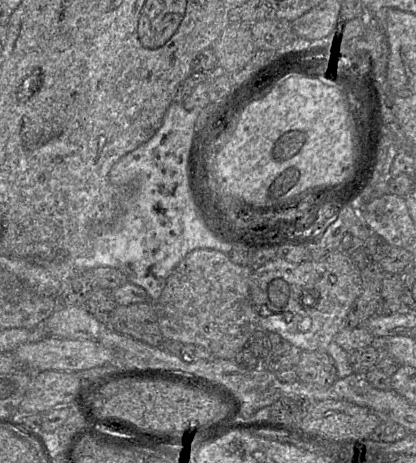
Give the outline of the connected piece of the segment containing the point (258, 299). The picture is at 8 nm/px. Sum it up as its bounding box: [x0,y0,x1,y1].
[249,250,361,351]

